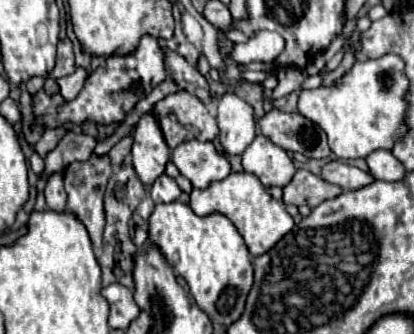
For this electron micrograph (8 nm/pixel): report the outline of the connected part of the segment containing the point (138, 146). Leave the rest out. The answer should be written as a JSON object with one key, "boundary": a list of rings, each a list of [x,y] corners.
{"boundary":[[[152,112],[142,116],[134,132],[132,166],[146,190],[164,172],[168,156],[170,156],[170,150],[162,140],[162,132],[158,132],[158,124],[154,124]]]}

